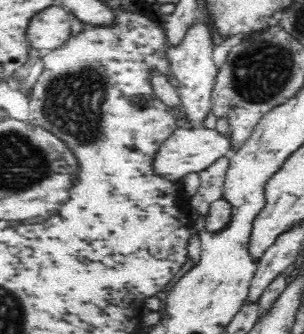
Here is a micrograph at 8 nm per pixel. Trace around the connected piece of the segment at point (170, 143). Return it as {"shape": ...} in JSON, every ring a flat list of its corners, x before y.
{"shape":[[177,128,169,139,161,143,153,157,153,171,165,179,179,181,187,173,199,173,213,165,219,157,229,156,232,153,231,136,221,134,216,128]]}

